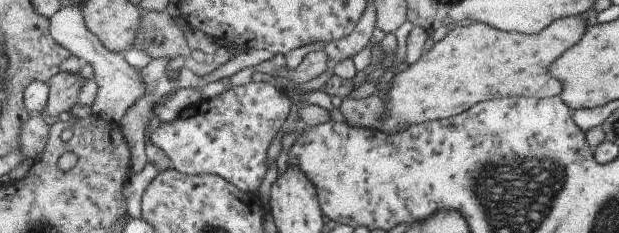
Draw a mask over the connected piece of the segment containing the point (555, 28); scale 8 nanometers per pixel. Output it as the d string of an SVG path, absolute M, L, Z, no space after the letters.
M568 16L555 19L554 21L551 21L550 24L546 25L544 29L541 29L535 34L523 34L517 31L499 30L494 26L489 26L488 24L480 22L471 23L467 27L458 26L455 29L452 29L452 31L450 31L446 37L435 43L432 48L422 56L420 61L415 62L413 66L408 66L406 70L401 70L400 73L395 75L395 79L393 80L391 89L389 90L389 95L386 97L386 99L384 99L385 104L391 111L389 118L385 122L386 133L394 134L396 132L404 131L404 126L410 127L410 125L406 125L406 123L412 123L412 125L414 125L421 124L422 122L447 120L450 116L455 116L459 113L466 112L468 108L488 100L502 100L504 98L512 97L534 97L534 99L543 100L546 99L546 97L559 97L560 89L562 89L563 85L561 81L558 81L555 77L552 77L552 74L549 72L549 65L555 59L558 59L561 53L564 53L564 51L566 51L568 48L576 45L576 42L580 41L580 38L585 34L587 29L588 26L584 24L584 20L580 19L578 16Z

